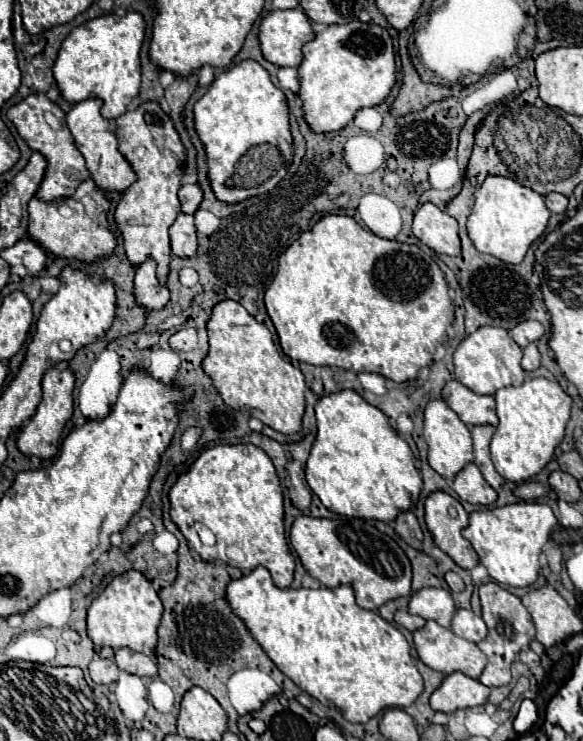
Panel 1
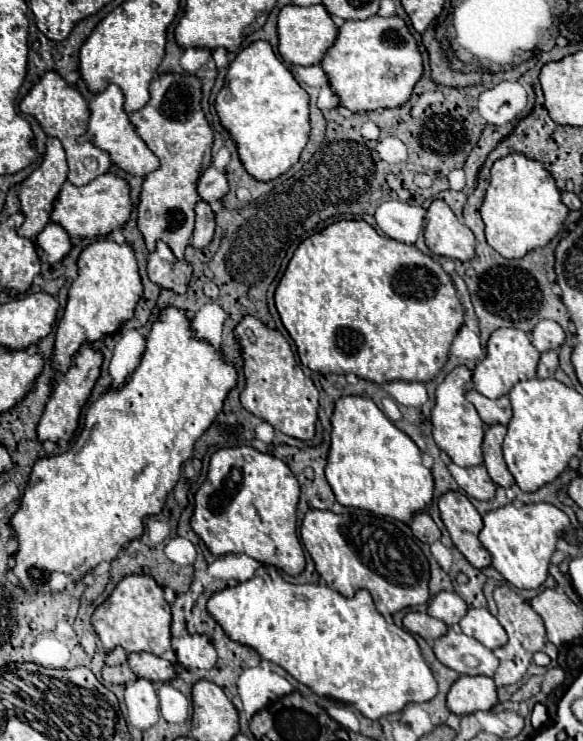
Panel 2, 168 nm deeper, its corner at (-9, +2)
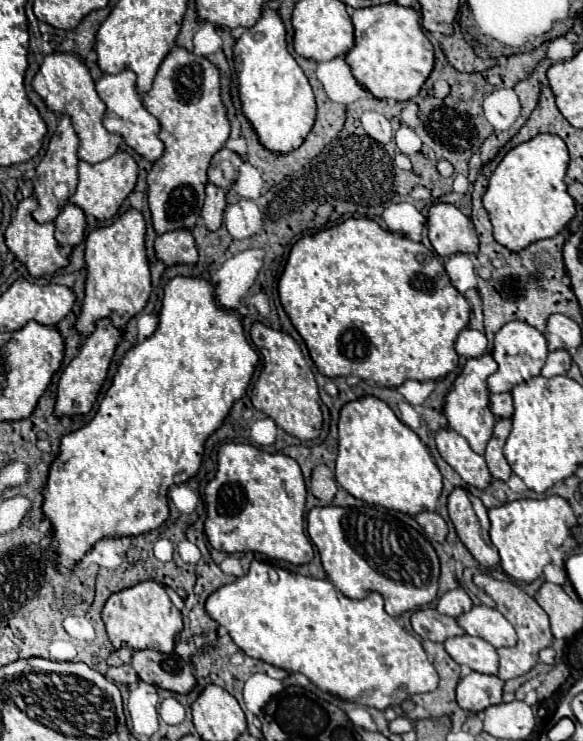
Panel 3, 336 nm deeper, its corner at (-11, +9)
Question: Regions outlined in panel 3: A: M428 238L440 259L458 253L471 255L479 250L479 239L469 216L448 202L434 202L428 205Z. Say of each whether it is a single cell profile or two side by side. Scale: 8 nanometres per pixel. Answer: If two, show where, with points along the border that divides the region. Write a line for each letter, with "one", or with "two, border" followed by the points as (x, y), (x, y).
A: one

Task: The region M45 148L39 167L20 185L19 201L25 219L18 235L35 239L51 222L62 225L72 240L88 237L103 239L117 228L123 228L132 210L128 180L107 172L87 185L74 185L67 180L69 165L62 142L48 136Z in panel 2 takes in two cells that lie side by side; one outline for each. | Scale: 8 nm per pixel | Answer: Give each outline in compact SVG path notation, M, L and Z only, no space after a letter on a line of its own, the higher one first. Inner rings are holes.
M48 136L45 144L45 154L43 160L39 163L39 167L33 171L31 175L24 179L19 189L19 201L21 205L21 212L24 214L24 221L18 235L35 239L37 235L51 223L52 211L54 209L54 202L58 198L58 194L62 190L63 183L67 181L69 172L69 165L65 154L65 149L56 137Z
M112 172L104 173L82 186L74 185L67 180L54 202L51 222L62 225L72 240L88 237L103 239L126 224L132 210L130 199L128 180Z

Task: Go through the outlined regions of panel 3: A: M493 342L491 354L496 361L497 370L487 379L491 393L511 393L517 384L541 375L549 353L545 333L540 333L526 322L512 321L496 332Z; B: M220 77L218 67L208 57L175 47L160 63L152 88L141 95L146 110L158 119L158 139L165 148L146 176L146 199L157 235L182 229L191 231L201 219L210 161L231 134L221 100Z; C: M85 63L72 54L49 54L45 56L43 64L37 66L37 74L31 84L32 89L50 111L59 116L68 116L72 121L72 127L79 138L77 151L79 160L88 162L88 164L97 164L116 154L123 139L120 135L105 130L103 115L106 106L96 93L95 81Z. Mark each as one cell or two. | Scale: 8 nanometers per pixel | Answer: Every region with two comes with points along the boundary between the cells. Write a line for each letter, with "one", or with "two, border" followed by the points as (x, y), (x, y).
A: one
B: one
C: one

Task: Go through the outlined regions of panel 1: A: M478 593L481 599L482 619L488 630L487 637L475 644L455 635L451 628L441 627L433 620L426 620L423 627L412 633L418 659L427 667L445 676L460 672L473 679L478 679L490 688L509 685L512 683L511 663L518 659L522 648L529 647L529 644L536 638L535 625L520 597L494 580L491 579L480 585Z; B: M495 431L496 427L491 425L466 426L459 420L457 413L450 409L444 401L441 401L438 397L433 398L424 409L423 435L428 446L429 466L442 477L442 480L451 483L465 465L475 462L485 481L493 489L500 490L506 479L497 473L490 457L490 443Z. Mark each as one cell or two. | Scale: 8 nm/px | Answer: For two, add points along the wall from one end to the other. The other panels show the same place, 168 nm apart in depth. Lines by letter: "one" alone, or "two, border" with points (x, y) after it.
A: two, border (477, 644), (486, 659), (478, 678)
B: two, border (469, 427), (471, 444), (474, 461)

